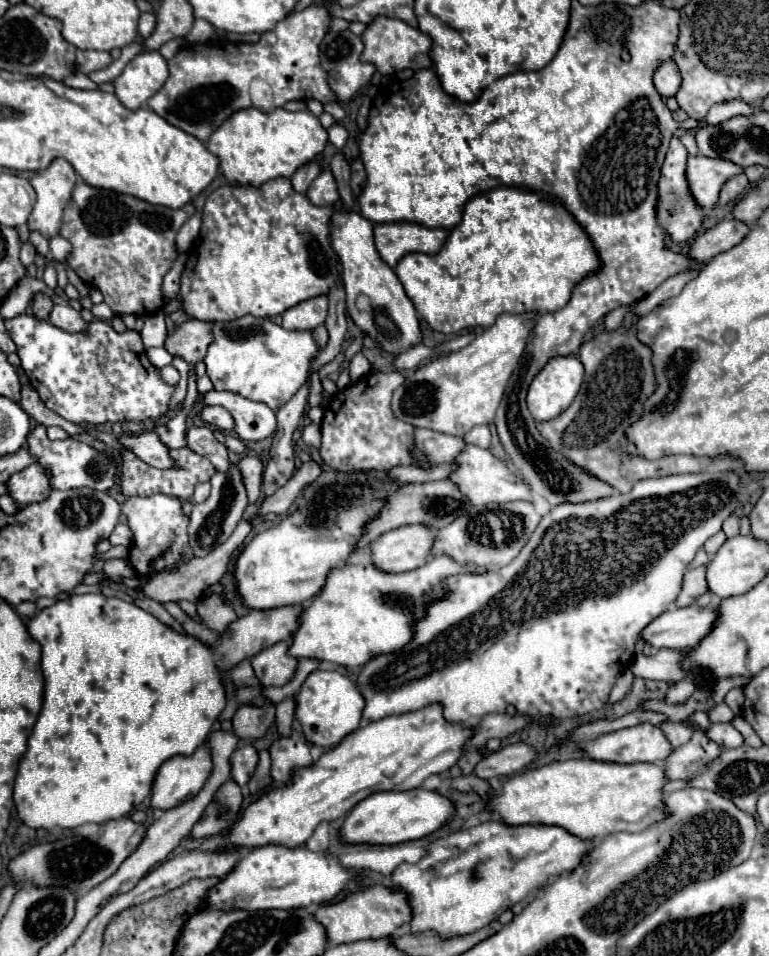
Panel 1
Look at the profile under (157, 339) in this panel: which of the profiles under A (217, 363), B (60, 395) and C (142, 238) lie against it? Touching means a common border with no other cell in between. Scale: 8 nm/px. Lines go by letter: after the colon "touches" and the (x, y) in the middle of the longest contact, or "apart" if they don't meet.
A: apart
B: touches (142, 340)
C: touches (154, 313)

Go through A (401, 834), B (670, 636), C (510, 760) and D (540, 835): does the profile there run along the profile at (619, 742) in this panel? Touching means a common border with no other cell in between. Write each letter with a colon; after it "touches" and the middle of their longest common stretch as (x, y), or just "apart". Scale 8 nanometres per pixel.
A: apart
B: apart
C: apart
D: apart

